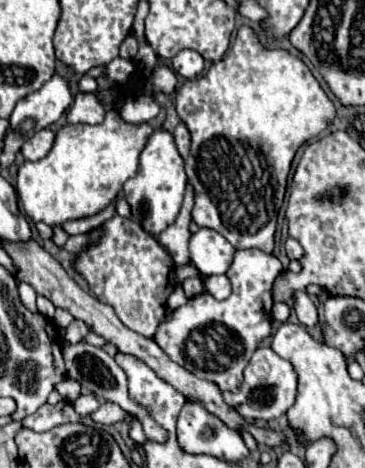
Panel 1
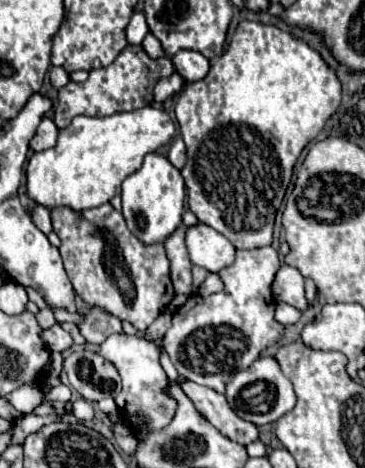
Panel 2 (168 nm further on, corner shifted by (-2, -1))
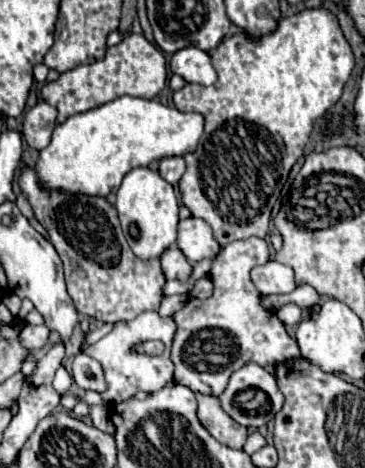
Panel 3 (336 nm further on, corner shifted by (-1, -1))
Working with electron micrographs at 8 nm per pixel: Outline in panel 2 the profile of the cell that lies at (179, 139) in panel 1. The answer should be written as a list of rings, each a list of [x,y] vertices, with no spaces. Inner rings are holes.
[[[181,135],[175,137],[175,141],[171,143],[171,149],[169,149],[169,161],[177,167],[177,169],[183,169],[185,161],[187,161],[187,153],[185,153],[185,141]]]

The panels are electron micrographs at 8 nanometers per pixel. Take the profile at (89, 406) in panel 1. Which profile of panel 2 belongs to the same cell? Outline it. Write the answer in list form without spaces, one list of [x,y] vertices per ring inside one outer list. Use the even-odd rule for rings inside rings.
[[[77,399],[73,401],[73,415],[81,421],[89,421],[93,419],[93,403],[85,401],[85,399]]]

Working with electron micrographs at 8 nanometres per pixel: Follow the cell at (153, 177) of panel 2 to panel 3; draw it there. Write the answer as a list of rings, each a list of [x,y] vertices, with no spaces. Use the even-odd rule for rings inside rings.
[[[148,167],[132,169],[124,177],[124,181],[116,193],[114,207],[118,211],[122,233],[128,241],[130,249],[142,261],[160,257],[172,243],[176,243],[178,199],[176,199],[172,185],[166,183],[158,171],[152,171]]]

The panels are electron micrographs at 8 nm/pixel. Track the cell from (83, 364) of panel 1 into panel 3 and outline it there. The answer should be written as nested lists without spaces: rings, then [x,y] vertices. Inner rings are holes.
[[[78,353],[74,357],[72,363],[72,377],[74,381],[80,385],[80,389],[94,389],[94,391],[102,391],[104,385],[104,373],[98,361],[94,361],[92,357],[88,357],[86,353]]]

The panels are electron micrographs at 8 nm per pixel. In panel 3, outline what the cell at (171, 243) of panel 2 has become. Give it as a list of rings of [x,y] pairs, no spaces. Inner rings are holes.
[[[178,247],[166,249],[160,257],[160,263],[162,263],[164,277],[180,277],[182,281],[186,281],[192,273],[192,265],[188,263],[188,259],[184,257],[184,253]]]

